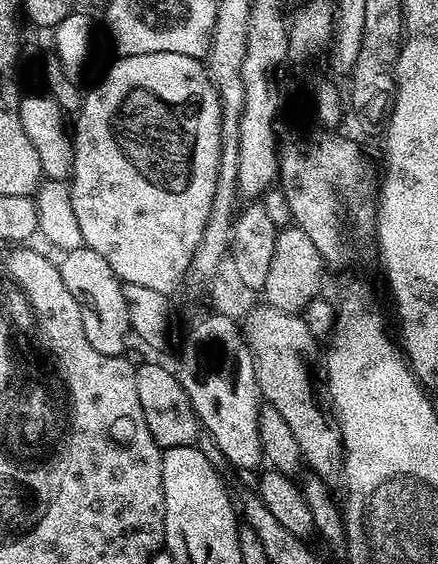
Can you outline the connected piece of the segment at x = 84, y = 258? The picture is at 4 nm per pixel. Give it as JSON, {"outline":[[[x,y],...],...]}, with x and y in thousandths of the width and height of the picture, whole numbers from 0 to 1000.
{"outline":[[[185,436],[137,454],[135,472],[144,498],[162,520],[185,537],[189,569],[199,583],[199,601],[226,626],[237,629],[285,629],[285,606],[299,601],[290,527],[274,491],[253,477],[217,441]]]}

